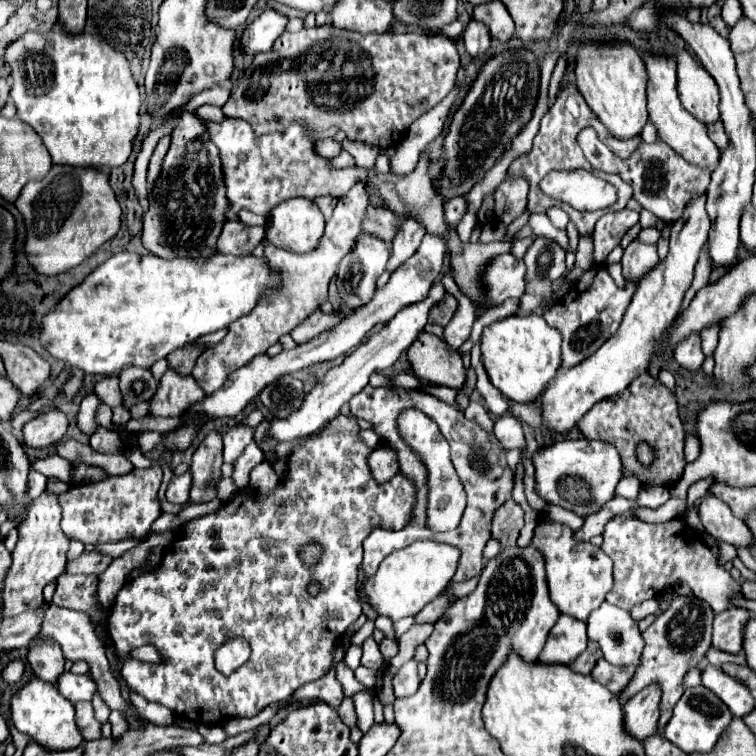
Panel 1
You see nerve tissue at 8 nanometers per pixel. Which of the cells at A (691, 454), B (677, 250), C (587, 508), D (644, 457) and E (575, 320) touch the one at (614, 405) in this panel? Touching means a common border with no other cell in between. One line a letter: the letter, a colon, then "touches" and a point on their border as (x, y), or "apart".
A: touches (683, 449)
B: touches (608, 397)
C: touches (613, 445)
D: touches (636, 455)
E: apart

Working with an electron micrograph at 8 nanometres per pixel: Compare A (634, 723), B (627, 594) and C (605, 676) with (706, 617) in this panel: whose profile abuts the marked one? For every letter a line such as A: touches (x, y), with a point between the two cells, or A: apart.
A: touches (658, 703)
B: touches (704, 601)
C: touches (628, 683)

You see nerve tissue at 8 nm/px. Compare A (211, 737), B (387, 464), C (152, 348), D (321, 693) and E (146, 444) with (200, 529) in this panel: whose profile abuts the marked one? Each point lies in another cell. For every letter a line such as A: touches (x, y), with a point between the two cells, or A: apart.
A: touches (208, 723)
B: touches (372, 475)
C: apart
D: touches (312, 681)
E: apart

